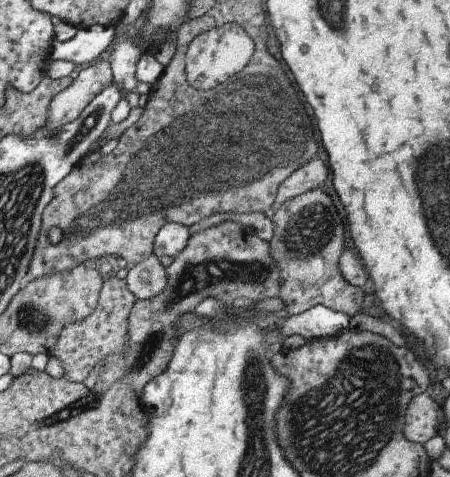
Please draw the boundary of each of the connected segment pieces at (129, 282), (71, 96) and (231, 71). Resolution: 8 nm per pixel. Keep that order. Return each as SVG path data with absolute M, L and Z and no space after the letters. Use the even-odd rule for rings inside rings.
M151 254L145 260L132 265L124 278L126 287L136 299L157 296L168 284L166 268Z
M106 57L80 70L72 83L48 104L46 133L50 137L58 133L61 125L72 121L111 82L112 70Z
M234 22L207 29L196 34L186 46L184 52L184 75L186 81L194 88L209 90L229 80L234 74L245 68L253 54L253 41L247 32Z

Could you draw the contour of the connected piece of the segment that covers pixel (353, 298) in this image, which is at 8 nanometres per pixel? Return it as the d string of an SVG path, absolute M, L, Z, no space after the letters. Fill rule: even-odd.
M314 188L285 199L270 217L272 237L267 242L270 256L279 267L278 296L287 314L298 315L309 307L321 305L336 313L356 314L363 294L350 285L339 272L338 258L343 250L343 224L331 204L331 198Z

